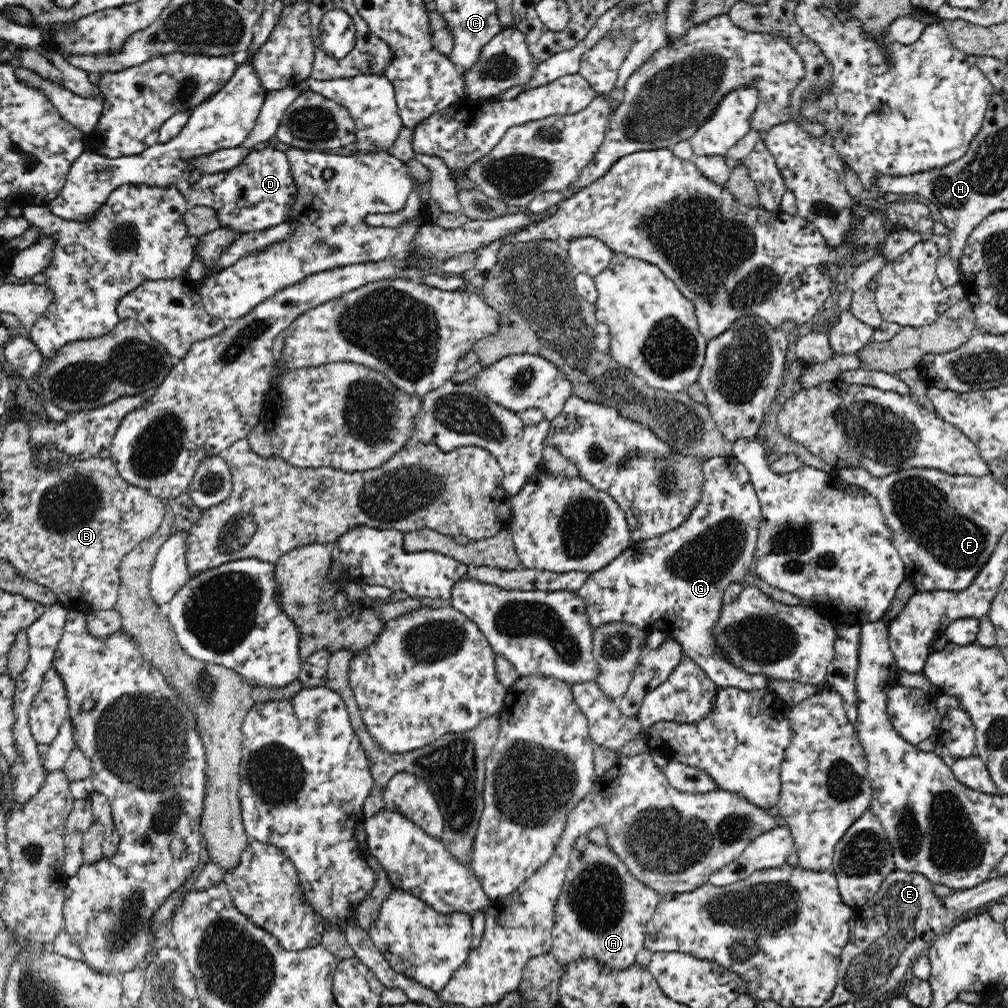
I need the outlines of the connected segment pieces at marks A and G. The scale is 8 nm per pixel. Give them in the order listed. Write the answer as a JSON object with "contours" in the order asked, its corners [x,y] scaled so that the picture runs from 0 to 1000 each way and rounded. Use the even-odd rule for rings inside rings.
{"contours":[[[[577,827],[566,836],[563,848],[563,863],[561,865],[559,883],[551,899],[548,923],[548,940],[556,958],[571,952],[573,948],[590,950],[594,956],[609,962],[627,958],[631,947],[640,939],[643,914],[651,903],[658,887],[635,875],[619,857],[619,854],[603,838],[595,838]]],[[[708,452],[700,456],[697,460],[698,480],[695,495],[691,500],[691,503],[687,506],[686,511],[683,512],[683,516],[680,516],[673,524],[658,530],[656,533],[646,534],[638,536],[634,539],[629,539],[622,546],[617,547],[605,560],[602,560],[594,566],[587,568],[580,578],[572,585],[572,588],[576,591],[576,594],[583,600],[583,611],[586,616],[586,620],[591,623],[597,621],[597,619],[603,619],[603,617],[623,617],[629,621],[637,623],[639,626],[657,626],[663,631],[672,635],[676,639],[676,644],[691,661],[696,663],[696,666],[702,671],[703,675],[706,675],[710,679],[711,683],[728,683],[738,684],[744,686],[747,684],[761,683],[761,673],[757,670],[744,669],[738,664],[728,660],[728,657],[724,656],[720,650],[717,649],[713,639],[711,639],[709,631],[707,630],[707,623],[712,619],[715,610],[715,603],[717,602],[717,589],[718,586],[726,579],[734,579],[739,575],[738,571],[742,567],[742,563],[747,559],[751,534],[753,531],[754,517],[755,517],[755,504],[751,488],[749,487],[745,472],[738,463],[738,460],[734,459],[728,452]]]]}

